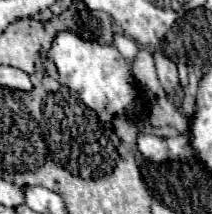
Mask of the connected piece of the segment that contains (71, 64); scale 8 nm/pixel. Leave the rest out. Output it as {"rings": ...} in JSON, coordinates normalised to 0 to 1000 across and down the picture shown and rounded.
{"rings":[[[302,145],[264,164],[236,257],[255,257],[264,322],[302,360],[311,397],[387,453],[406,500],[462,528],[481,575],[519,575],[538,537],[585,537],[585,528],[604,547],[670,537],[679,500],[642,481],[651,444],[642,416],[623,407],[623,313],[585,285],[585,266],[557,248],[547,220],[396,192],[368,164]]]}

